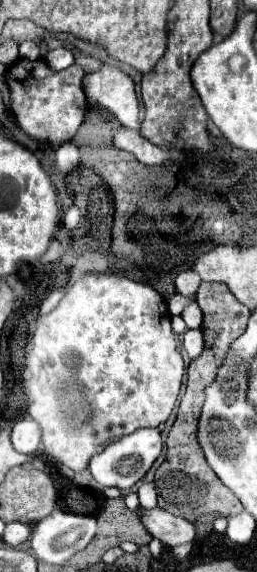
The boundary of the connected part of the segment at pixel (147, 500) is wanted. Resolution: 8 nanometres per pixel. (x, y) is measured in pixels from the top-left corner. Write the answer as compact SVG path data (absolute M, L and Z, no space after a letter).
M143 483L143 485L139 487L137 495L139 495L139 503L141 503L141 507L145 507L145 509L153 509L153 507L157 507L157 495L155 495L155 487L153 487L153 483Z

